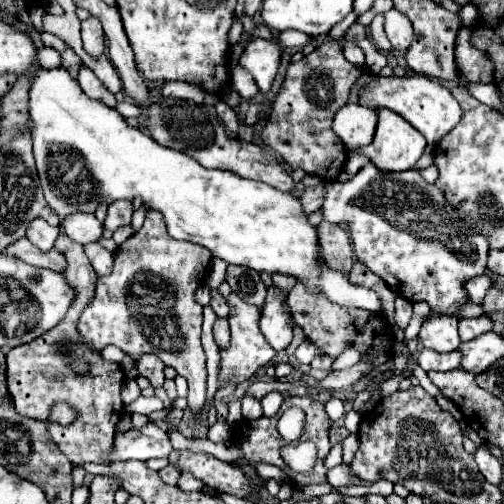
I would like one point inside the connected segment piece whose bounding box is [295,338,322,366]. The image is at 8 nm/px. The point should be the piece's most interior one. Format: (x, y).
(307, 351)

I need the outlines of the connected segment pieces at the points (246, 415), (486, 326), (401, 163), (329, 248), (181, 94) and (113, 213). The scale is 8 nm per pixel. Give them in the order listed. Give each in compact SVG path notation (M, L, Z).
M246 396L242 400L242 420L258 420L262 416L262 406L252 396Z
M480 316L480 318L460 318L460 336L462 340L472 340L484 332L490 332L492 330L492 322L490 318L486 316Z
M378 110L378 128L374 142L356 152L366 154L380 170L402 172L414 168L418 158L424 154L426 138L410 126L394 110Z
M322 222L318 226L318 240L322 246L322 256L328 266L342 266L342 270L352 268L354 260L348 232L344 232L338 224Z
M166 82L162 86L162 96L164 98L176 98L176 100L194 100L194 98L204 98L204 92L200 86L188 86L184 82Z
M116 200L114 206L108 208L108 216L104 220L104 226L114 232L116 228L120 228L132 220L132 212L134 212L132 200Z

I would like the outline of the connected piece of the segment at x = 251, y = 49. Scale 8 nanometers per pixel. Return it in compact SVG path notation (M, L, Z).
M264 38L252 40L240 56L240 64L254 76L262 94L266 94L272 88L272 82L280 66L280 56L282 56L280 44Z

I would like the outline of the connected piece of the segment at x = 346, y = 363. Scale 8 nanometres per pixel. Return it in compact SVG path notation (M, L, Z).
M346 350L346 352L342 352L342 354L334 360L332 368L334 368L334 370L342 370L342 368L350 368L350 366L354 366L356 362L358 362L358 352L354 352L354 350Z

